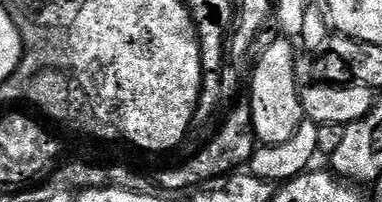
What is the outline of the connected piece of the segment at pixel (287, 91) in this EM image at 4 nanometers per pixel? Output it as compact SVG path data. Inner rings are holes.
M278 35L278 38L259 55L258 62L254 65L248 100L252 111L254 136L259 146L288 143L288 139L292 139L292 135L296 135L296 131L302 126L304 114L300 86L294 70L294 45L293 40Z

